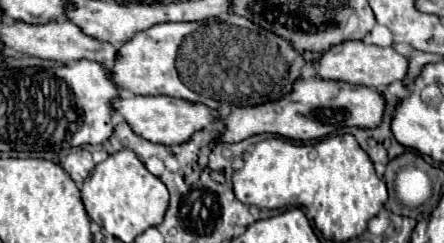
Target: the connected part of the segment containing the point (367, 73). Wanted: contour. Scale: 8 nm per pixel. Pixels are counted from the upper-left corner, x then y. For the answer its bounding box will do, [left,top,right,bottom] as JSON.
[314,40,408,88]

